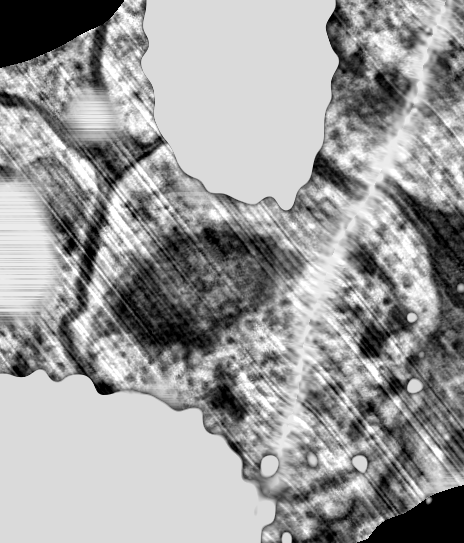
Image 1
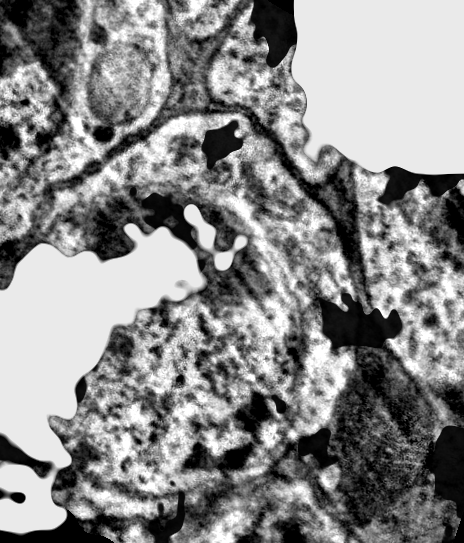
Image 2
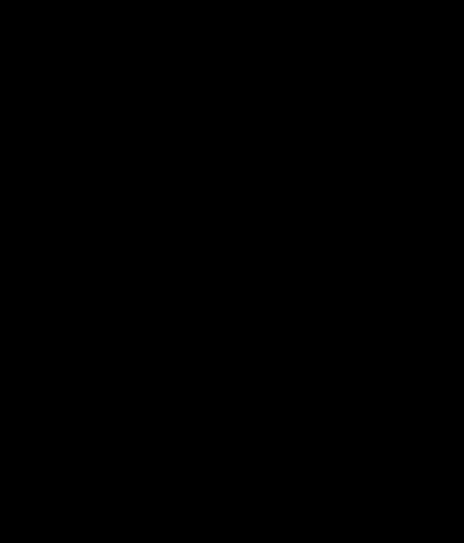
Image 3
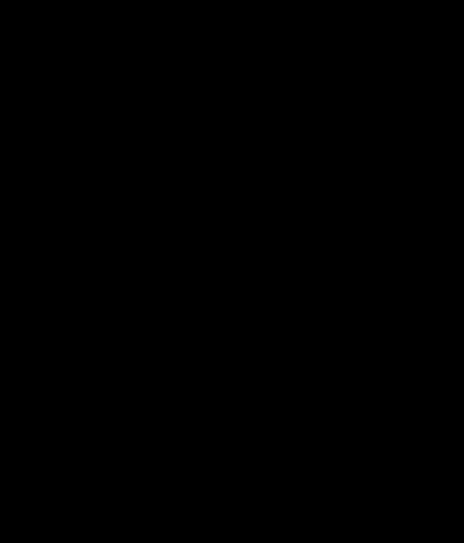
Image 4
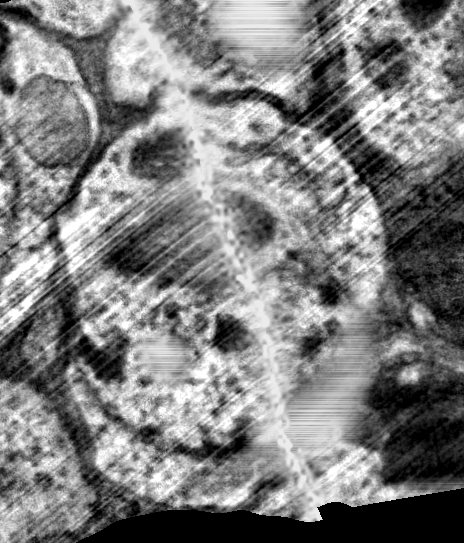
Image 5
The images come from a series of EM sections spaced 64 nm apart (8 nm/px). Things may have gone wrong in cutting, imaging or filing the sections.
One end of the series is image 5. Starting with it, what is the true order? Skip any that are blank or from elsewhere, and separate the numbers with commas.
5, 2, 1

